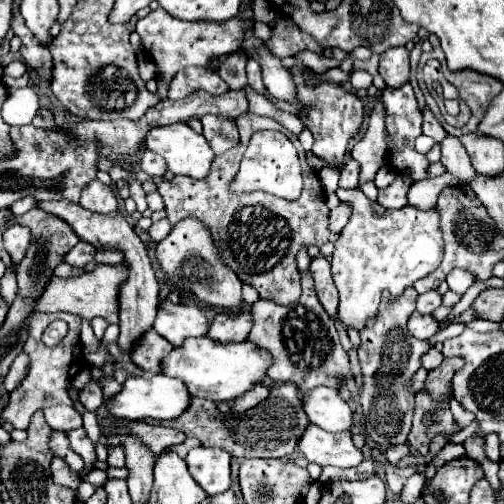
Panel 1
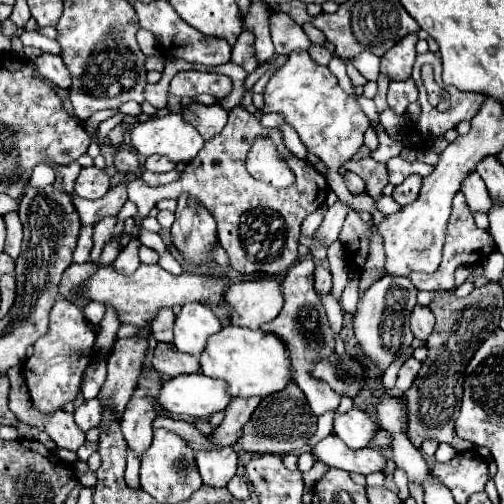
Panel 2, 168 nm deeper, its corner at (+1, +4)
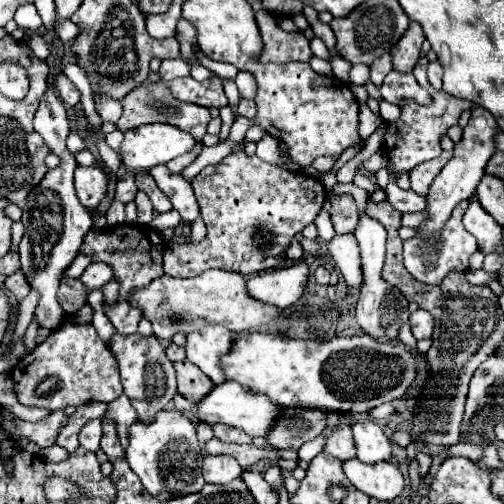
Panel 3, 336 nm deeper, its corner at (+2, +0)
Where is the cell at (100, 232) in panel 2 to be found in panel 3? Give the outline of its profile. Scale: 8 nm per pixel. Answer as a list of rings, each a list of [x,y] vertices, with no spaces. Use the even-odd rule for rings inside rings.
[[[113,200],[111,208],[107,210],[105,214],[105,220],[107,220],[107,228],[115,228],[117,224],[123,224],[125,222],[125,214],[123,214],[123,208],[125,204],[121,204],[119,200]]]

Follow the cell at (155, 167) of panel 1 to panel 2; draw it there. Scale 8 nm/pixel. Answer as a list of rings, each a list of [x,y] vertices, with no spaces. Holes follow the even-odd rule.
[[[150,156],[146,160],[146,170],[152,170],[152,172],[170,172],[174,168],[176,164],[168,156]]]

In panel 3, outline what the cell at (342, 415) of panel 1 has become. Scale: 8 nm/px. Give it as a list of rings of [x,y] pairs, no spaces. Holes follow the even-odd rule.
[[[361,416],[353,422],[353,438],[357,458],[361,462],[373,464],[379,460],[387,460],[391,456],[391,440],[385,436],[381,426],[367,416]]]

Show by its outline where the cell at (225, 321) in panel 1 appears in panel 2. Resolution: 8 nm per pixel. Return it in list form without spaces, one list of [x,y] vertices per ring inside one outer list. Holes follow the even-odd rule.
[[[270,276],[240,280],[228,288],[226,304],[232,310],[234,326],[256,330],[282,310],[282,280]]]

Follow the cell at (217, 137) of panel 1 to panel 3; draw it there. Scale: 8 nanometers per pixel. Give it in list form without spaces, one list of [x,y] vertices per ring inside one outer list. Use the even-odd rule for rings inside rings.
[[[147,82],[123,98],[123,116],[117,122],[117,130],[127,132],[129,128],[139,128],[143,124],[165,122],[165,124],[171,124],[171,126],[177,126],[177,128],[189,132],[197,142],[201,142],[205,136],[205,128],[207,128],[209,120],[211,120],[211,114],[207,108],[201,108],[197,104],[185,104],[185,102],[171,98],[171,92],[163,82],[159,82],[159,84]]]

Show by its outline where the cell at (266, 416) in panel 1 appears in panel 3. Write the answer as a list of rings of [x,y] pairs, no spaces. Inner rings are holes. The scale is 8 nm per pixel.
[[[285,408],[285,416],[277,420],[277,428],[265,436],[275,448],[301,448],[313,440],[325,428],[325,414],[321,410],[307,408]]]

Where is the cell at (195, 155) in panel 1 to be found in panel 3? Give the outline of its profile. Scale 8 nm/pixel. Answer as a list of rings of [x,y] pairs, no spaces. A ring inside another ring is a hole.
[[[145,124],[125,132],[121,162],[133,170],[151,170],[189,152],[193,144],[195,138],[185,130],[169,124]]]

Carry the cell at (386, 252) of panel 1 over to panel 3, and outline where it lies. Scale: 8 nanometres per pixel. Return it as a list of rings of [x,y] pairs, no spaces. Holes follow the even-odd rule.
[[[475,106],[469,118],[467,128],[463,130],[463,138],[455,144],[453,148],[453,158],[443,166],[443,170],[437,174],[437,178],[433,180],[433,184],[429,186],[427,192],[427,218],[421,222],[421,226],[417,228],[417,236],[421,238],[421,256],[427,268],[435,268],[437,264],[437,254],[441,252],[441,232],[445,228],[445,222],[451,216],[451,210],[461,202],[467,200],[469,196],[473,196],[479,180],[485,174],[485,164],[489,162],[489,158],[495,154],[495,136],[497,136],[499,128],[497,122],[493,118],[493,114],[481,106]]]

